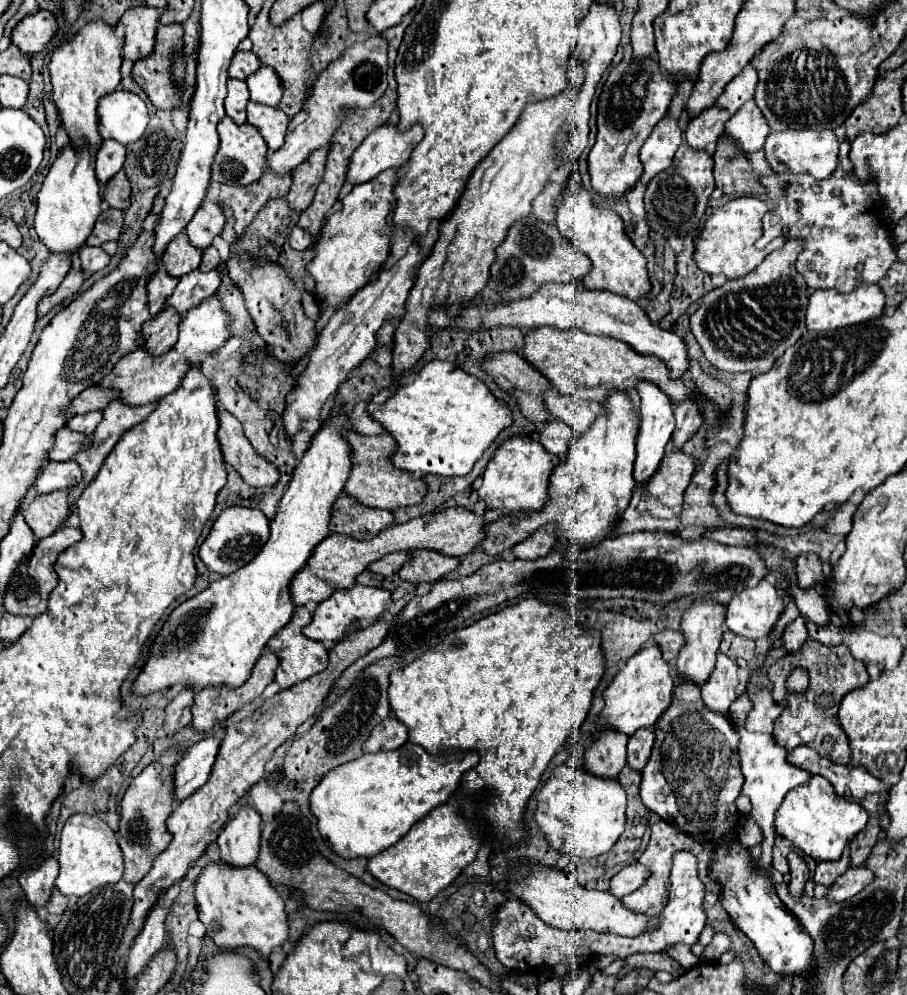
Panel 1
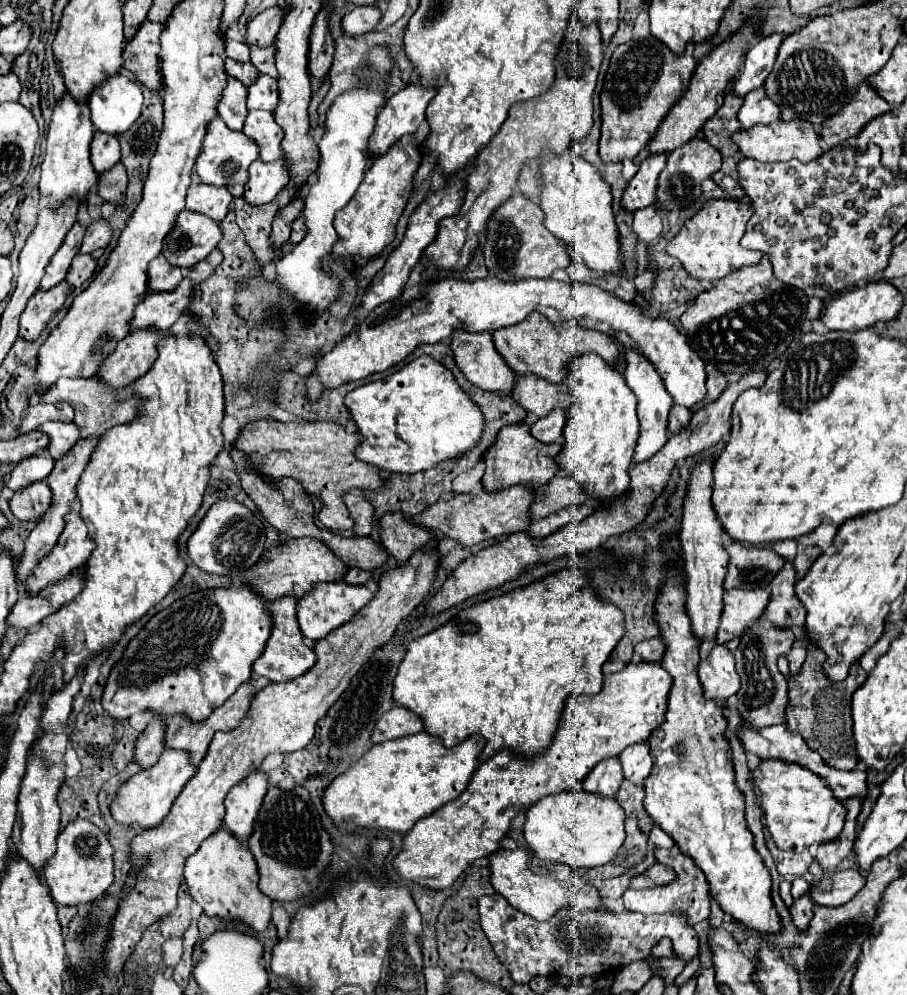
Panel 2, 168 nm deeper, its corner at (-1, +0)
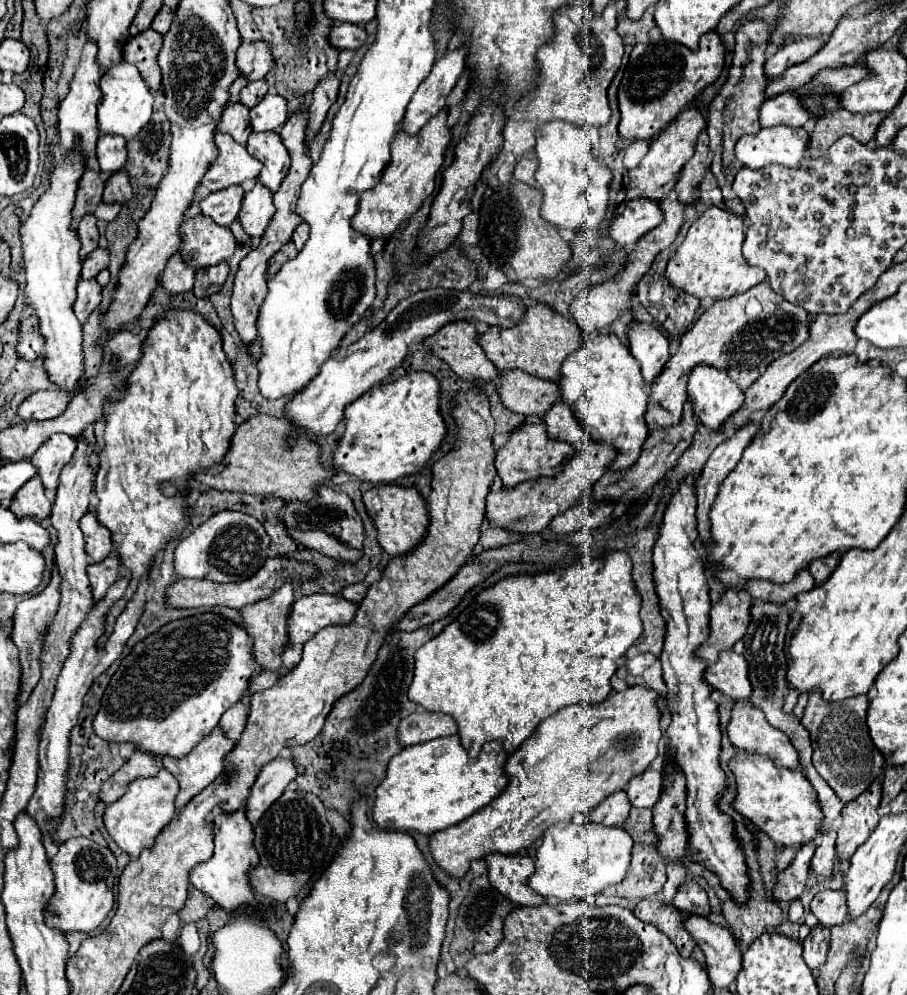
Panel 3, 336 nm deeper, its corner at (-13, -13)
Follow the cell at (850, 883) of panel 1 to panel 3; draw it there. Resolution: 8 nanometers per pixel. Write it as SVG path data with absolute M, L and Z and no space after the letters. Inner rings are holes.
M842 890L818 892L814 896L814 900L810 902L810 912L818 918L818 922L824 928L838 926L838 924L842 924L848 918L846 896L842 894Z

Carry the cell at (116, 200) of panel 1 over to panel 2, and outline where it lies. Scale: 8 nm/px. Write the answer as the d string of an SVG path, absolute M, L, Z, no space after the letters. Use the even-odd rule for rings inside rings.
M118 163L110 171L100 175L98 195L108 203L122 205L122 201L126 201L126 187L128 187L126 169L124 169L122 163Z

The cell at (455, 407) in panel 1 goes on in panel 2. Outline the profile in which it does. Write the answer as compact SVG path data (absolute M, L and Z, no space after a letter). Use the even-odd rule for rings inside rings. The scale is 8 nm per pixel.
M420 355L412 363L404 365L398 373L350 391L344 403L350 409L360 435L364 437L362 445L356 449L356 457L390 473L418 473L444 461L460 459L472 451L484 435L484 415L480 407L458 385L452 371L434 361L430 355Z

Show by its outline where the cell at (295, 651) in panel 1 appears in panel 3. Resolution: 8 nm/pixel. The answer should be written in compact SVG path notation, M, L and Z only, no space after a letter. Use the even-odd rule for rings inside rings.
M284 582L274 594L270 594L270 598L262 598L262 602L254 602L250 606L244 606L242 612L242 620L244 620L244 628L246 632L252 636L254 644L252 644L252 654L256 658L256 662L270 672L278 672L282 668L280 662L280 652L284 650L284 646L288 644L288 632L286 632L286 620L288 620L288 612L290 606L294 602L294 584L292 582Z

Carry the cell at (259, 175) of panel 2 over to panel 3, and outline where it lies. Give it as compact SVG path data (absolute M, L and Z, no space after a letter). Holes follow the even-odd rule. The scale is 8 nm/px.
M256 184L250 192L244 194L242 200L242 210L238 214L238 220L246 234L250 238L262 236L272 214L274 214L274 202L272 202L272 192L264 188L262 184Z

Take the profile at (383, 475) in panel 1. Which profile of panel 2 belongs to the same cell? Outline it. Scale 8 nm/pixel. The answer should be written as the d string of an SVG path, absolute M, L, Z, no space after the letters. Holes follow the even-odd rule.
M254 421L240 433L234 445L250 457L260 473L272 479L294 477L304 485L306 493L322 497L324 509L318 519L332 531L344 531L352 529L354 521L350 520L346 505L342 505L342 493L378 491L378 485L382 485L380 469L374 469L374 465L366 465L354 457L358 441L362 441L358 431L348 433L338 423L298 425L282 421Z

